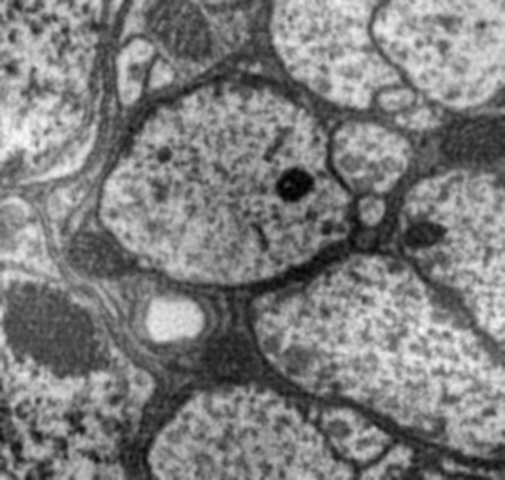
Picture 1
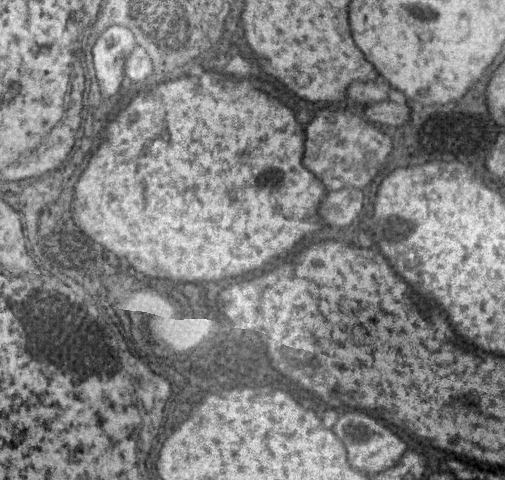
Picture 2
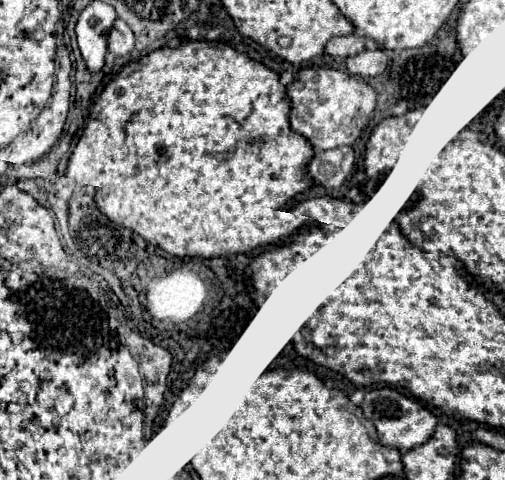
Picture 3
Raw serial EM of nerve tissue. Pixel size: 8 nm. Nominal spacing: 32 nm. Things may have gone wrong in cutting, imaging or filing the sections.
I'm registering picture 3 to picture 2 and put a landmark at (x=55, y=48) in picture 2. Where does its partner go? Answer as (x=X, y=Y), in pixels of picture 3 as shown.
(x=40, y=33)

